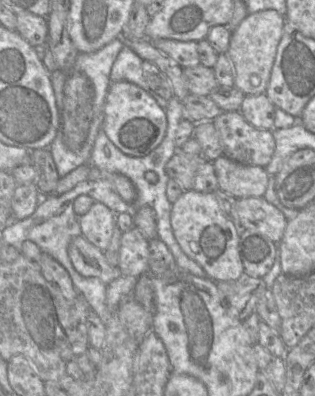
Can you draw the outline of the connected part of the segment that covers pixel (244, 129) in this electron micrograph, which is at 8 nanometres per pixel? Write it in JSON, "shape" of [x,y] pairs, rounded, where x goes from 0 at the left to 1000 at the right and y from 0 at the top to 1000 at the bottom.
{"shape":[[[708,280],[673,311],[711,394],[762,414],[835,424],[857,412],[873,381],[860,328],[797,316],[759,280]]]}

